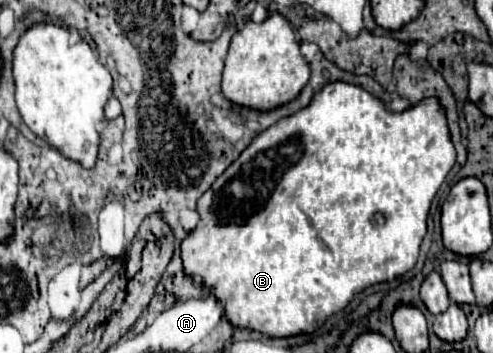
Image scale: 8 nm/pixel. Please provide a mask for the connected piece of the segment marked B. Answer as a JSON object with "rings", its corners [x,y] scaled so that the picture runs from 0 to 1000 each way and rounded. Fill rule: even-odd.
{"rings":[[[704,229],[663,235],[655,241],[651,258],[635,269],[631,292],[619,309],[606,309],[602,320],[574,331],[570,343],[525,377],[509,399],[509,411],[469,462],[469,473],[460,473],[452,496],[436,507],[428,535],[420,535],[408,552],[400,575],[404,632],[367,688],[371,756],[375,768],[383,768],[383,779],[404,779],[416,807],[432,813],[432,830],[440,836],[440,847],[448,847],[456,870],[456,898],[477,926],[529,938],[533,949],[546,955],[590,955],[606,943],[635,943],[667,892],[700,875],[720,830],[736,824],[757,802],[797,790],[838,762],[850,728],[854,683],[866,660],[866,615],[874,569],[890,541],[895,518],[903,513],[907,490],[915,484],[923,445],[927,428],[915,399],[907,320],[886,275],[862,275],[850,292],[834,297],[830,309],[801,320],[785,309],[785,297],[769,275],[761,275],[757,263],[740,258],[728,241]]]}

